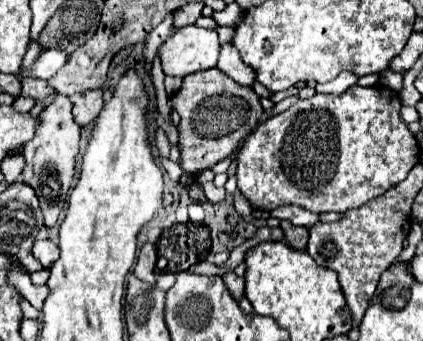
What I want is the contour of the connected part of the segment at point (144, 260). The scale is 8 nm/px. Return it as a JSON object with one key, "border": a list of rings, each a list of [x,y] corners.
{"border":[[[145,242],[139,250],[139,256],[137,256],[137,264],[135,264],[135,270],[133,274],[137,278],[141,278],[143,282],[155,282],[155,262],[157,262],[157,252],[155,252],[155,246],[151,242]]]}

